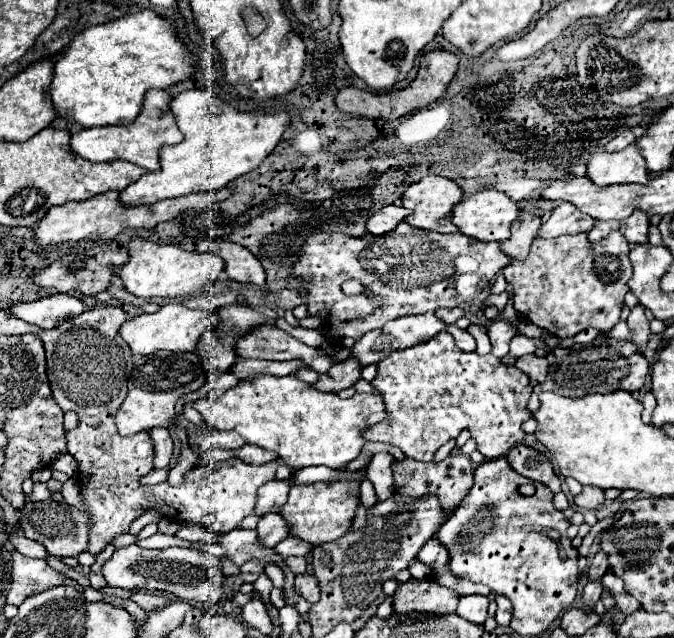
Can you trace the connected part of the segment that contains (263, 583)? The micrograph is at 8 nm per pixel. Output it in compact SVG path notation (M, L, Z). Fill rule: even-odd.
M264 572L259 575L253 585L254 589L261 593L264 601L269 600L270 592L273 589L273 583Z

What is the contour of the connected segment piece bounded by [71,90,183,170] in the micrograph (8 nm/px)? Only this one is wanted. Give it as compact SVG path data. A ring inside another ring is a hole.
M151 90L145 94L143 112L129 126L99 126L85 128L71 136L71 148L77 156L89 162L109 162L109 160L127 160L131 164L143 166L147 170L159 168L159 150L167 144L177 144L183 140L183 134L177 128L175 116L171 114L169 102L173 96L165 90Z

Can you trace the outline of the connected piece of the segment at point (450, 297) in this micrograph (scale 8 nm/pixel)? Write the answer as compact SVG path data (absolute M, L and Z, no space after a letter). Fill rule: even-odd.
M405 222L397 224L391 232L383 236L367 236L353 238L347 234L331 234L323 230L313 230L307 234L303 242L303 252L293 266L293 276L297 276L307 290L307 312L309 316L321 318L321 328L327 332L335 330L331 336L333 344L351 348L363 334L381 328L387 320L395 320L401 316L411 316L419 312L429 312L437 308L455 308L471 298L475 298L483 288L487 288L499 270L503 270L511 260L499 252L499 244L483 244L479 240L471 240L469 236L457 234L439 234L439 232L423 232ZM355 278L359 280L369 294L345 296L341 292L341 282Z

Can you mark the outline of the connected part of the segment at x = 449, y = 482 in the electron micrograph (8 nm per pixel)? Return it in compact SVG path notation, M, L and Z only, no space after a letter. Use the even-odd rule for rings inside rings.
M464 454L449 455L439 464L435 464L435 462L415 462L411 458L395 460L393 462L393 486L395 486L397 494L409 496L413 500L435 494L439 498L443 512L445 512L445 518L449 518L453 514L453 510L459 508L461 500L473 488L473 464L471 464L469 456Z

